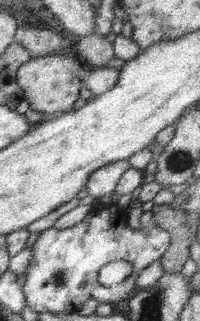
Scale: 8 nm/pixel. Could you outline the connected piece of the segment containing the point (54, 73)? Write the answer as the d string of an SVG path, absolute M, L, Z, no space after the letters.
M74 51L67 54L54 52L48 56L38 56L22 64L17 71L17 84L24 90L24 97L30 103L30 108L41 111L47 117L55 116L56 111L70 110L74 101L78 99L80 91L80 77L78 77L78 57Z

